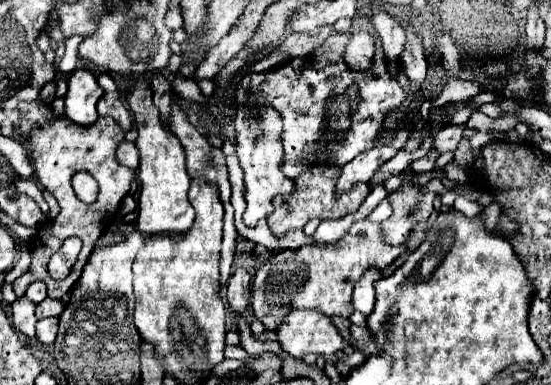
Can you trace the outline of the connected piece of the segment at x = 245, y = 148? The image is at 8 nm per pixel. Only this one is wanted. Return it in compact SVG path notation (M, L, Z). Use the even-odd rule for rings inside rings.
M239 107L237 119L235 119L235 129L237 129L237 157L239 165L245 175L245 203L247 209L243 213L243 221L247 227L257 227L257 223L273 213L273 197L275 195L285 195L293 193L295 185L281 173L281 161L283 161L283 147L281 147L281 117L275 109L263 107L263 109L245 109Z

